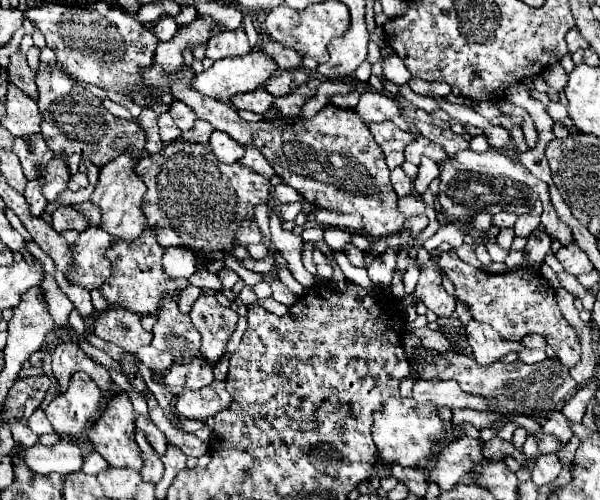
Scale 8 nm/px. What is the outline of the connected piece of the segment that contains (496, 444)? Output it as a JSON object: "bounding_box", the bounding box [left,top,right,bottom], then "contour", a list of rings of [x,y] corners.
{"bounding_box":[484,438,528,466],"contour":[[[492,438],[484,444],[484,456],[490,460],[504,460],[506,456],[512,456],[514,460],[518,460],[522,466],[528,466],[528,456],[524,454],[522,448],[516,448],[512,442],[502,440],[502,438]]]}

